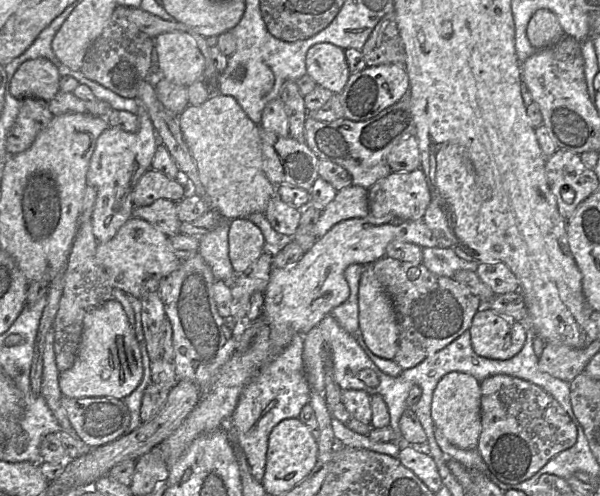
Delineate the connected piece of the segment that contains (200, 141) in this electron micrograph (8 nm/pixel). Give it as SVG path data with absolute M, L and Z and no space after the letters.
M213 93L201 105L188 104L178 116L178 123L184 141L196 162L211 209L228 220L247 218L256 212L264 214L270 199L276 195L276 186L268 180L263 171L260 126L247 116L236 99L232 96Z

